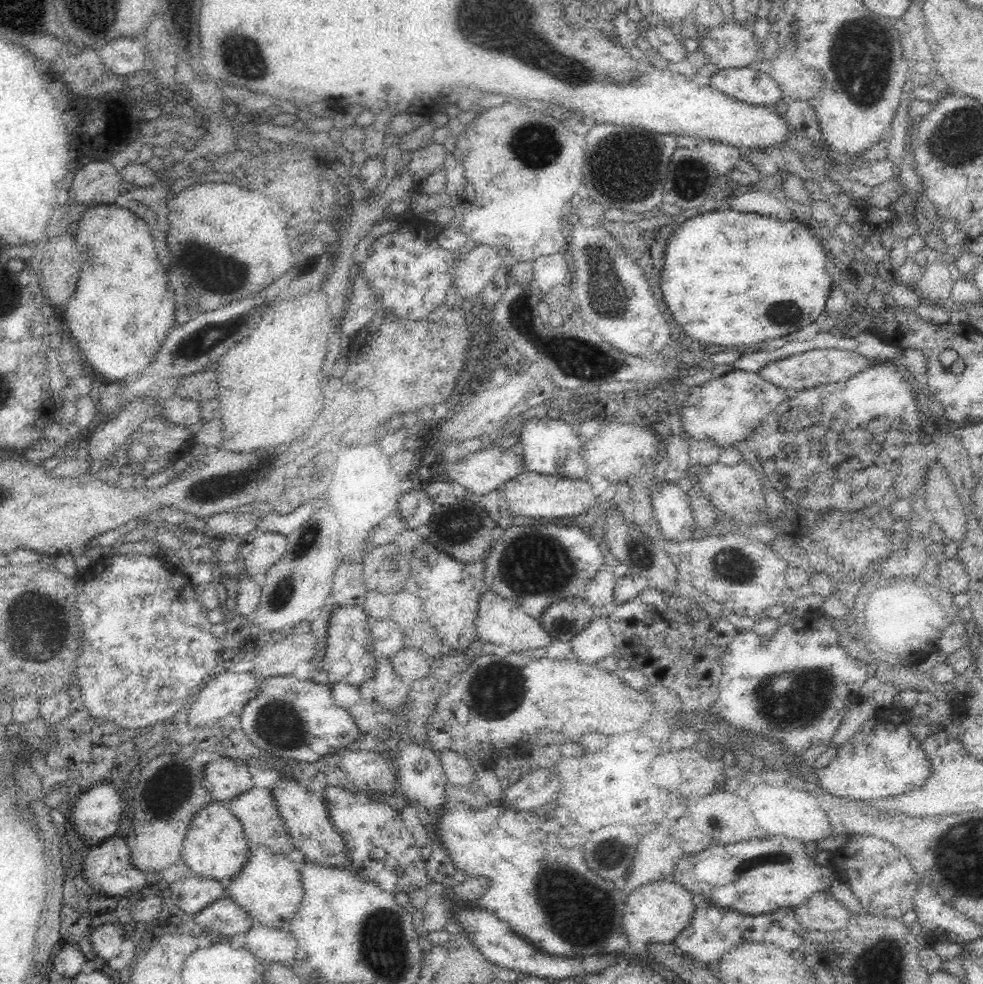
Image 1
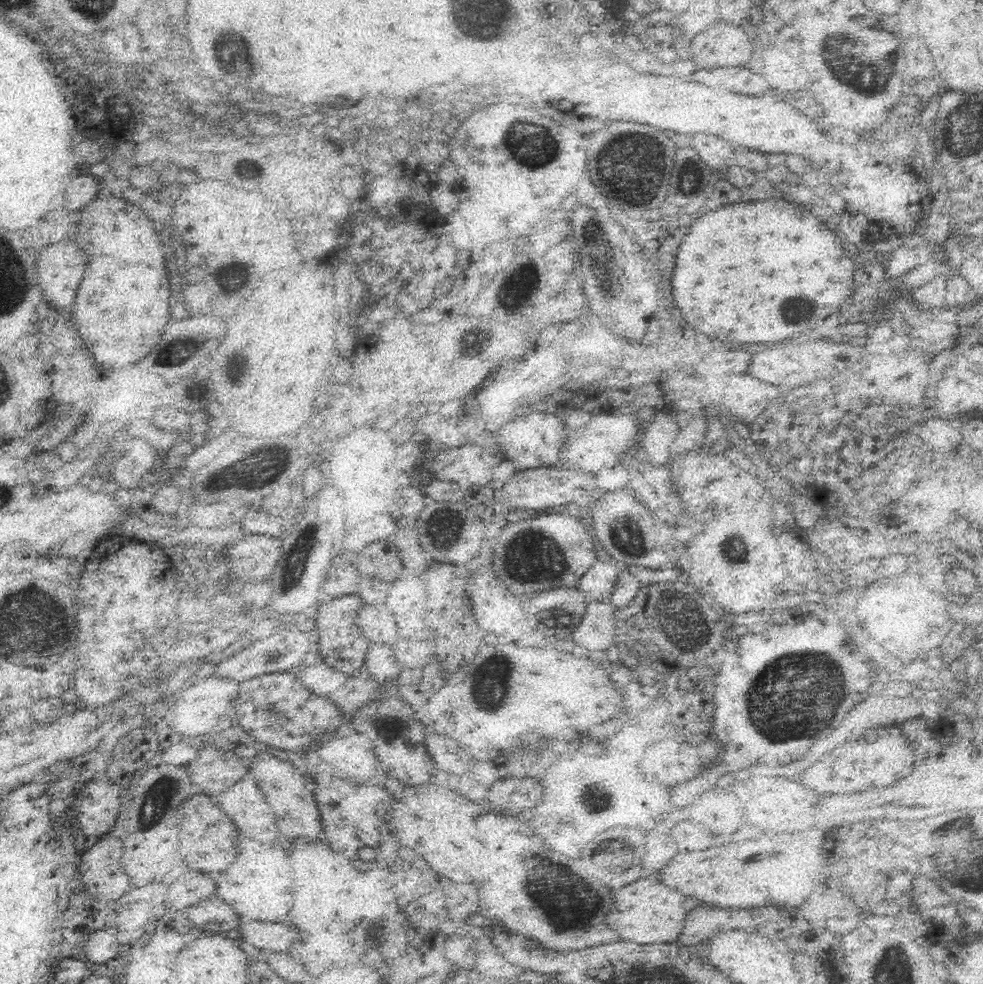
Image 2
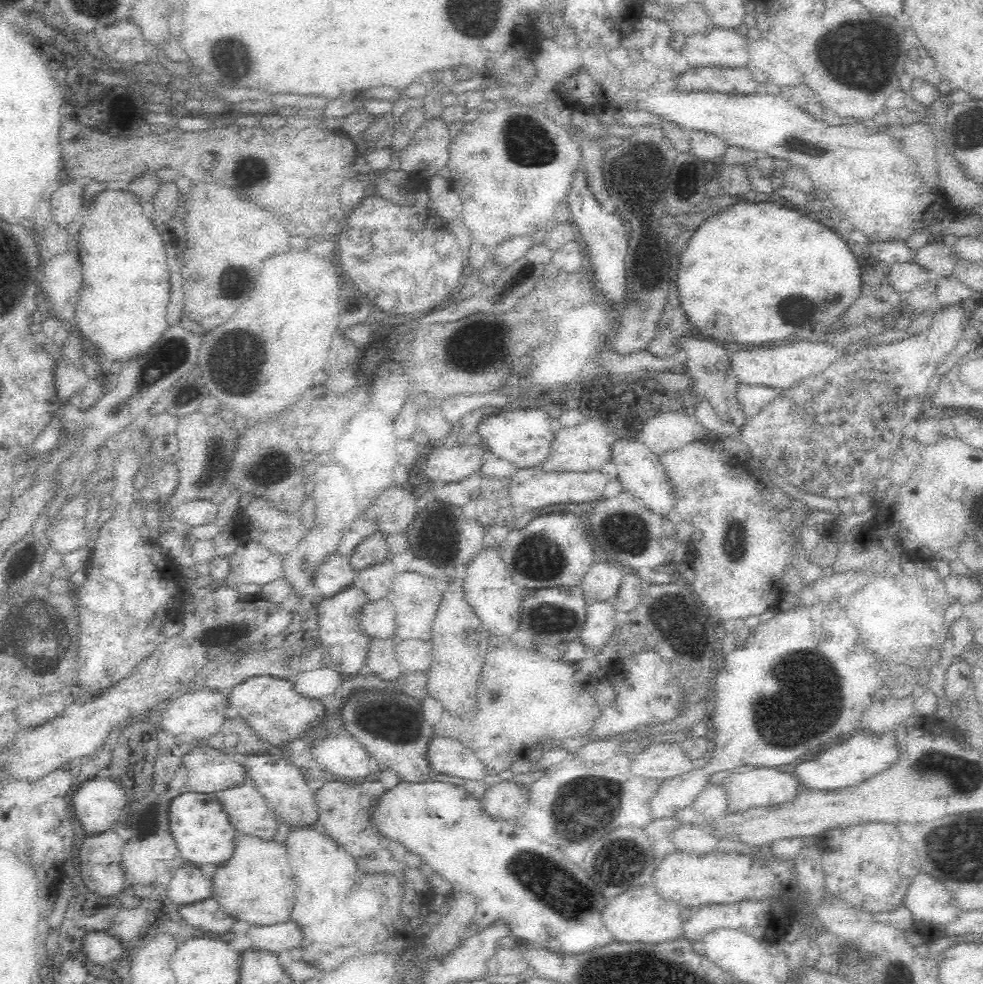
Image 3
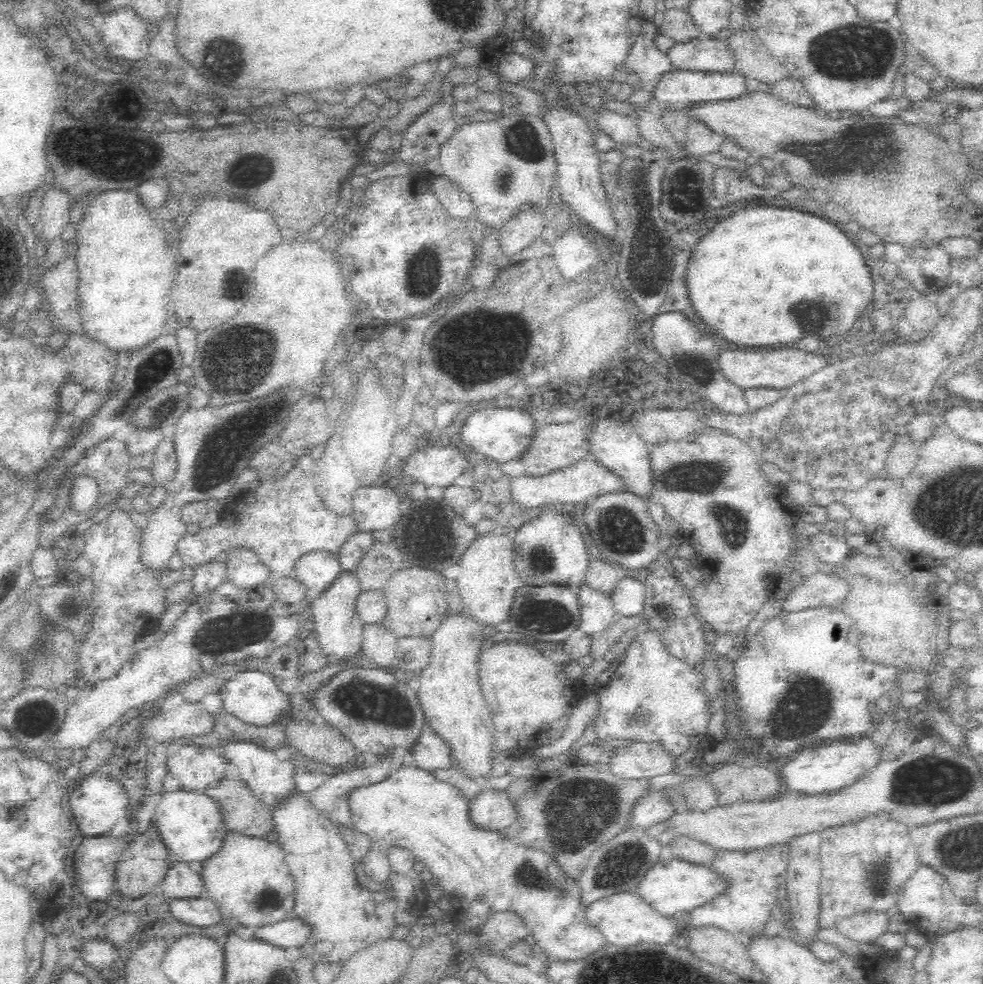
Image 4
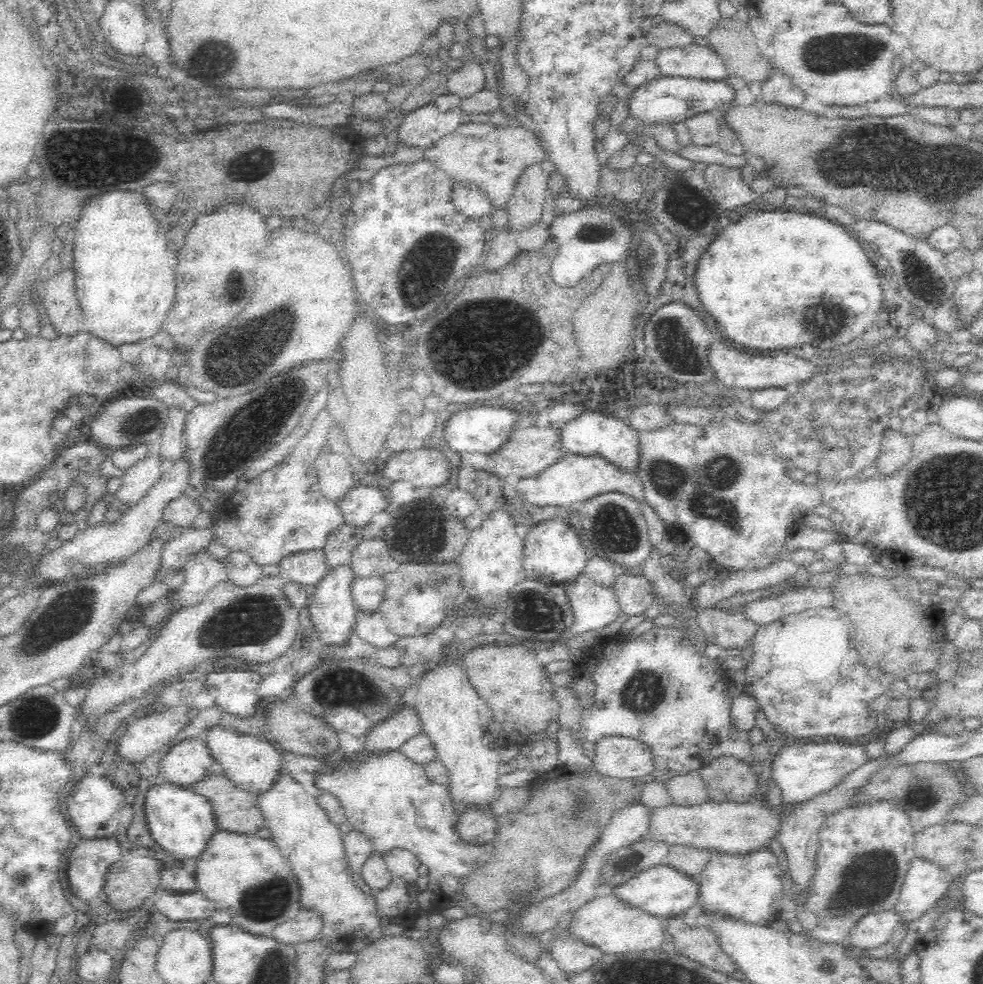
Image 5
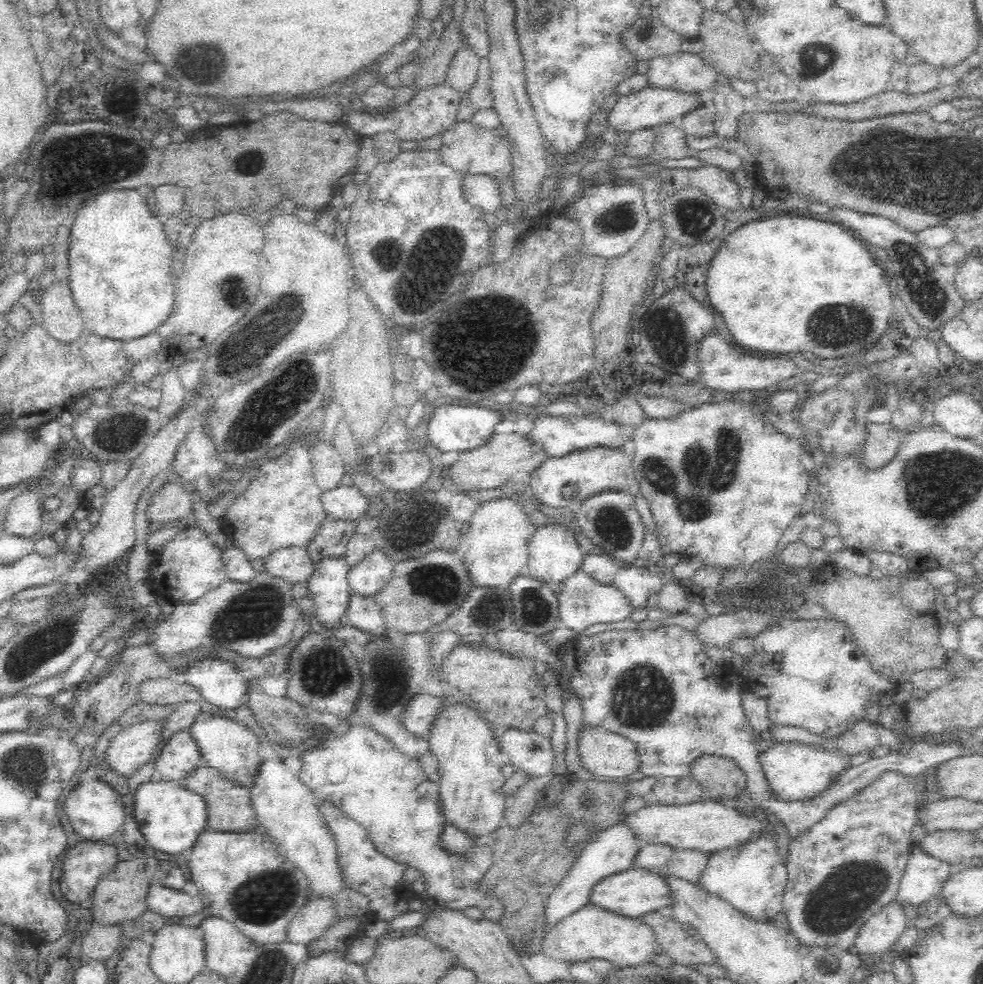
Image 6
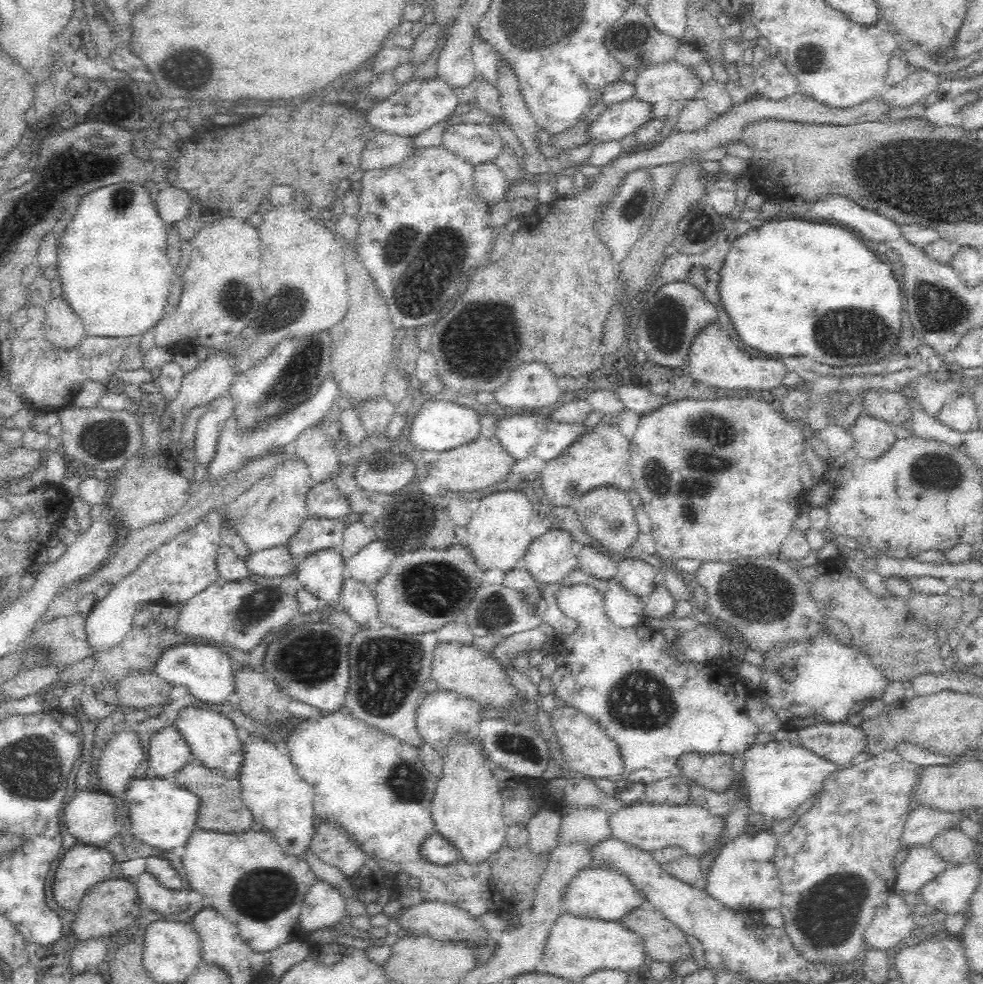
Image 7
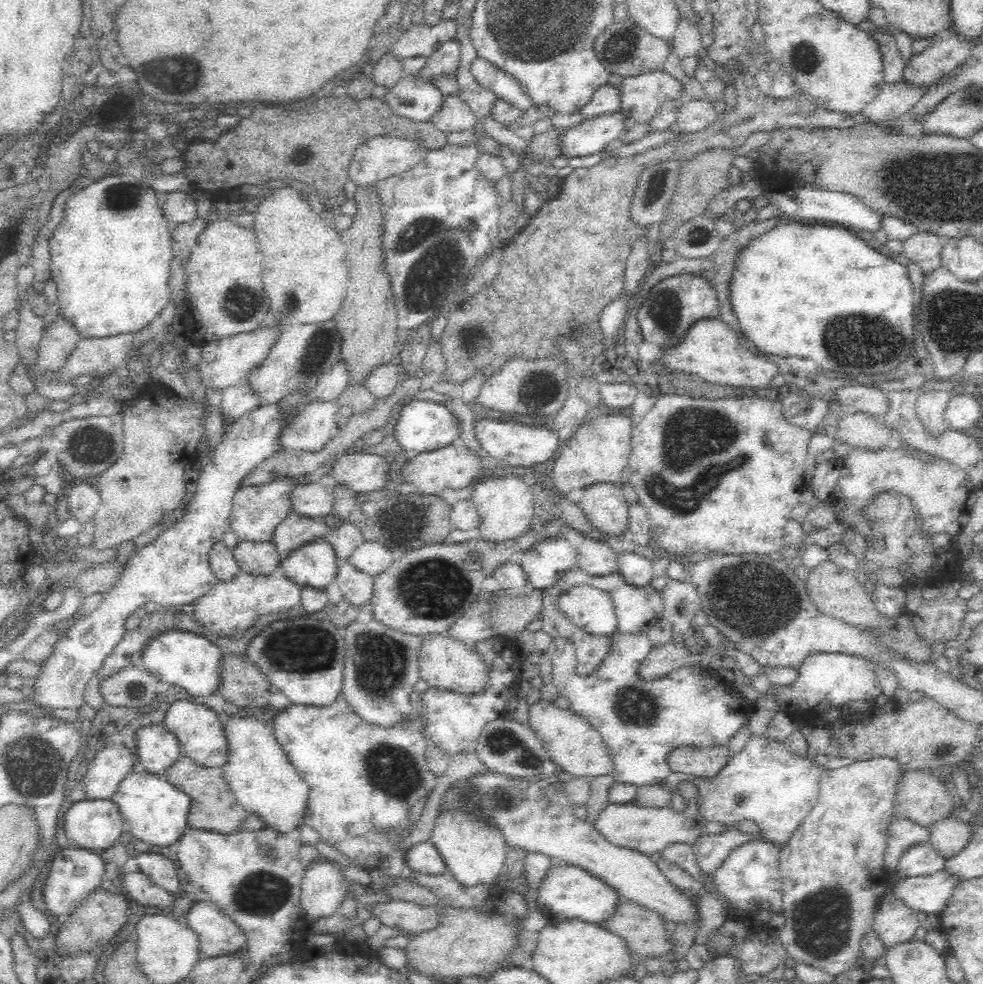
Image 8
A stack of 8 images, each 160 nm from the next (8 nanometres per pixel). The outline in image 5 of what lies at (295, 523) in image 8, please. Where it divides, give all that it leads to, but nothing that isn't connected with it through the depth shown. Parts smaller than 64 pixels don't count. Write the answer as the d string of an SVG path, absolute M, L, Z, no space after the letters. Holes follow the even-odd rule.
M345 524L330 534L323 548L328 566L332 569L339 566L350 566L356 546L364 539L362 528Z

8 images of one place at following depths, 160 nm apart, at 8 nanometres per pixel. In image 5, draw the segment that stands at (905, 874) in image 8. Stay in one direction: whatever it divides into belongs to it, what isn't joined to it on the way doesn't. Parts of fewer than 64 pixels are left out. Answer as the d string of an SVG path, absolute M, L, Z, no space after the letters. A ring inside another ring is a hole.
M916 857L893 910L908 925L924 916L927 910L938 907L938 902L948 896L950 883L950 875L942 868Z

